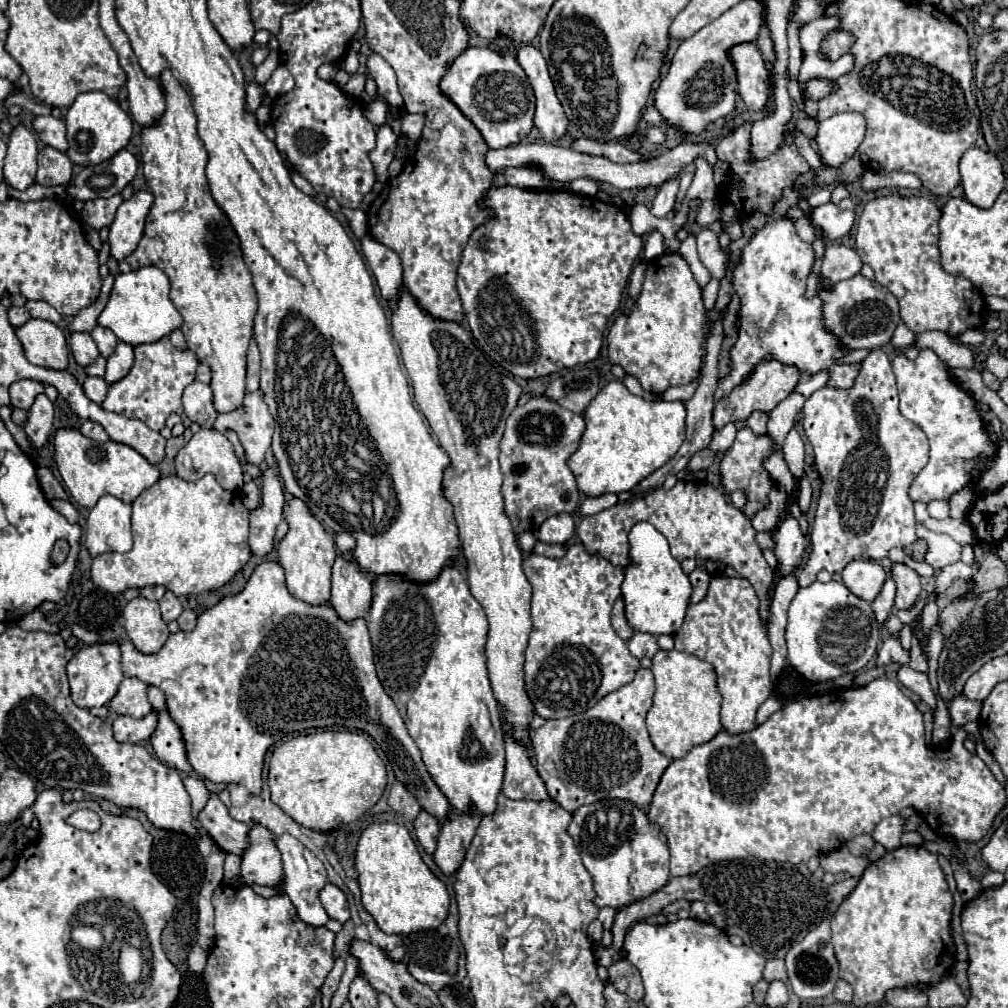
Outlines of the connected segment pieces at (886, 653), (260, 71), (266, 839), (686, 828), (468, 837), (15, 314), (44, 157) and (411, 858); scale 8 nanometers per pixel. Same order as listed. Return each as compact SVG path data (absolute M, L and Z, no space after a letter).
M889 636L879 654L877 654L877 664L879 666L885 666L885 664L891 664L891 662L897 662L897 664L909 664L909 650L905 650L899 642L899 636Z
M269 52L267 60L257 68L257 72L255 72L255 80L257 80L259 84L265 84L265 82L269 80L269 76L275 72L275 68L277 68L279 64L281 64L281 62L279 62L279 54L277 54L277 52Z
M253 824L251 828L251 846L241 856L241 876L245 884L259 884L259 886L279 886L283 882L283 866L281 866L281 854L275 848L273 834Z
M877 678L871 684L863 688L847 688L833 694L817 696L817 698L805 698L797 702L789 702L783 710L775 712L771 718L767 718L761 726L757 726L751 732L743 732L737 736L729 736L725 730L721 730L713 740L691 748L691 752L681 758L673 760L667 770L661 776L661 782L653 794L653 802L649 808L649 818L657 822L667 836L669 850L671 850L671 876L689 876L699 872L701 868L709 866L711 862L723 862L723 860L745 860L745 858L759 858L767 862L791 862L801 864L807 862L811 856L819 856L825 852L831 852L851 838L859 834L871 834L873 828L887 816L897 814L903 808L913 808L937 836L947 836L955 842L979 842L987 830L993 826L993 820L1003 810L1007 796L1005 788L995 780L991 770L985 766L985 762L969 752L963 746L963 740L967 734L963 730L957 730L951 736L951 742L947 748L933 748L925 744L925 726L923 726L923 714L917 710L917 706L899 690L899 686L893 680Z
M453 810L451 820L443 824L433 860L445 876L451 876L459 870L461 862L465 860L467 848L471 846L479 820L479 816L463 816Z
M11 306L11 308L9 308L9 322L11 322L15 328L23 326L27 320L31 320L31 314L27 312L27 308L17 308L17 306Z
M45 146L39 152L39 170L37 170L37 182L43 186L57 186L57 184L67 184L73 174L73 164L67 158L67 154Z
M393 822L369 824L357 842L355 868L359 874L357 882L361 888L361 902L385 934L409 934L409 932L421 932L421 930L435 930L447 918L449 894L445 890L445 884L439 878L435 878L431 870L425 866L405 826L393 824Z

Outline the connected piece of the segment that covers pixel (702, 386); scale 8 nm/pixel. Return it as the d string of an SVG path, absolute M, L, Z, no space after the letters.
M721 320L715 322L713 326L713 334L707 338L707 348L705 348L705 366L703 366L703 378L699 382L699 388L695 392L695 396L691 400L685 402L685 408L687 408L687 436L685 436L685 442L683 446L679 448L679 452L675 454L673 460L669 460L663 468L659 468L657 472L653 472L651 476L647 476L637 488L633 488L635 492L647 492L647 490L653 490L653 488L659 488L667 474L677 474L681 470L687 468L689 460L693 458L695 452L703 450L709 446L711 442L711 434L713 434L713 426L711 426L711 412L713 412L713 406L715 406L715 400L713 400L713 394L715 394L715 388L717 388L717 356L719 356L719 348L721 348L721 340L723 340L723 330L721 330Z

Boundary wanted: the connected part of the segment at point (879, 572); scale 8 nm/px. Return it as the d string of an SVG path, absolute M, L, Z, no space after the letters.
M851 562L845 566L841 572L843 584L859 598L873 602L875 596L879 594L887 574L877 562Z

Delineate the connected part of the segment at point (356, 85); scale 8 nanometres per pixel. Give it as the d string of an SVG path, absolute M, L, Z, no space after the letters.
M353 74L353 76L349 78L349 82L343 86L343 92L345 92L347 96L351 96L351 98L359 98L361 92L365 90L365 80L367 80L367 76L363 76L363 74Z

